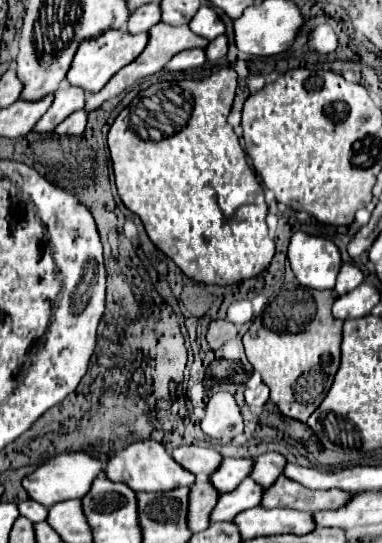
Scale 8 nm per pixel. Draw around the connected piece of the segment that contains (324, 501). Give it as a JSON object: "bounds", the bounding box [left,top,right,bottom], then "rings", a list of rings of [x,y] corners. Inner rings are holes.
{"bounds":[263,476,349,512],"rings":[[[279,476],[273,486],[263,490],[263,508],[293,508],[301,512],[317,512],[317,510],[329,510],[329,508],[341,508],[345,500],[349,498],[349,492],[341,490],[325,490],[325,492],[313,492],[305,486]]]}

